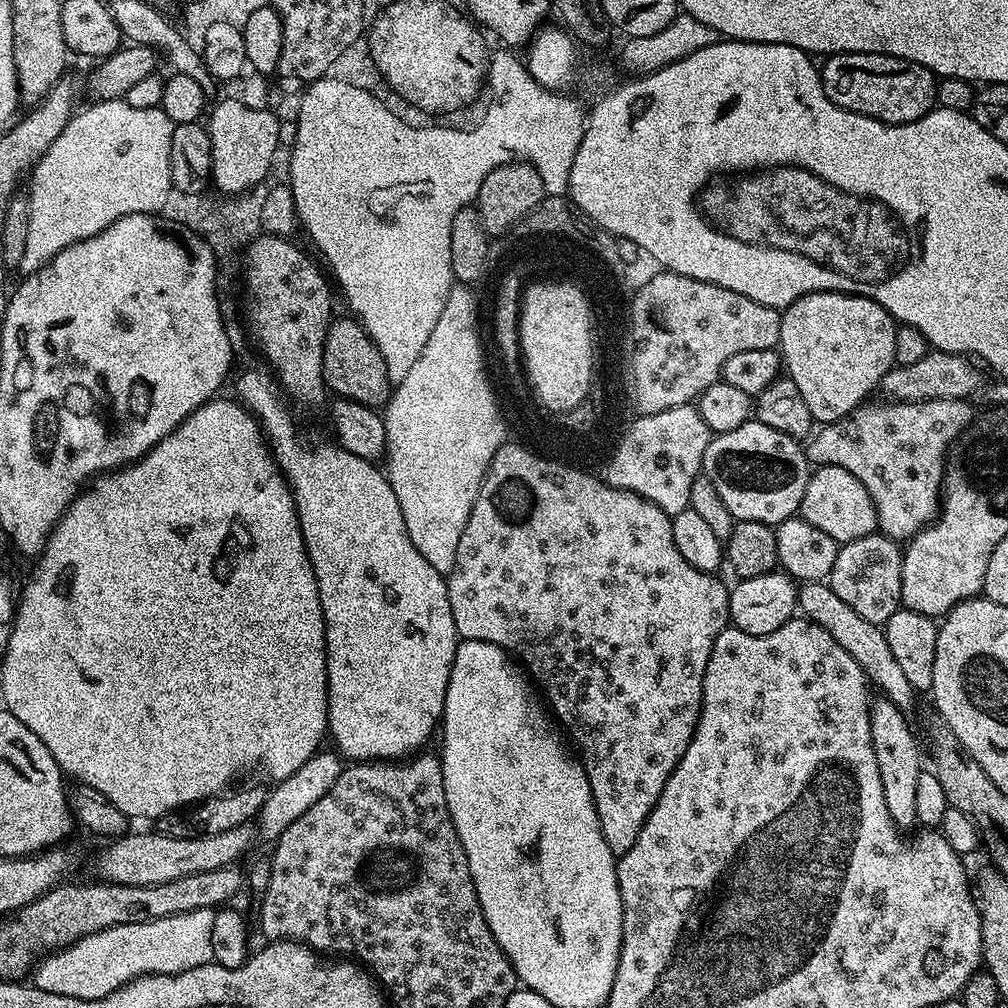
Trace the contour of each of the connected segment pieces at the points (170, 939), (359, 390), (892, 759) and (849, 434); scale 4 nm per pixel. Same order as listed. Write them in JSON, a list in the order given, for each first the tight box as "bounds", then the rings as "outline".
[{"bounds":[34,908,214,1000],"outline":[[[211,908],[190,910],[186,914],[170,914],[166,918],[147,920],[110,930],[98,930],[69,948],[45,955],[34,969],[35,987],[50,994],[70,998],[97,1000],[106,998],[123,984],[139,976],[178,974],[213,963],[210,934],[214,931],[214,911]]]},{"bounds":[322,318,390,409],"outline":[[[336,318],[328,325],[326,342],[322,350],[322,370],[327,391],[336,392],[332,394],[364,404],[368,408],[383,409],[390,395],[386,362],[360,321],[355,318],[347,319]]]},{"bounds":[870,698,920,830],"outline":[[[883,698],[873,699],[870,710],[870,742],[874,746],[874,758],[878,762],[878,774],[882,778],[882,798],[886,798],[886,810],[890,810],[892,821],[901,830],[917,827],[918,809],[915,793],[918,787],[920,764],[920,744],[908,725],[905,711],[894,702]]]},{"bounds":[806,400,974,542],"outline":[[[968,400],[872,403],[865,402],[849,416],[823,425],[807,441],[806,451],[813,465],[837,464],[850,470],[874,502],[877,529],[894,541],[907,542],[936,519],[948,449],[972,423],[974,408]]]}]

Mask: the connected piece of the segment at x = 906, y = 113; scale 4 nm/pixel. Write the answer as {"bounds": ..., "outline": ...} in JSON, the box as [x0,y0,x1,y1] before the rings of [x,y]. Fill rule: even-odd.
{"bounds":[820,52,938,124],"outline":[[[838,52],[829,55],[825,62],[825,68],[820,70],[820,81],[826,90],[826,98],[830,98],[830,102],[834,102],[840,108],[881,120],[887,124],[914,122],[937,107],[936,85],[938,77],[936,73],[918,62],[910,62],[886,54]]]}

